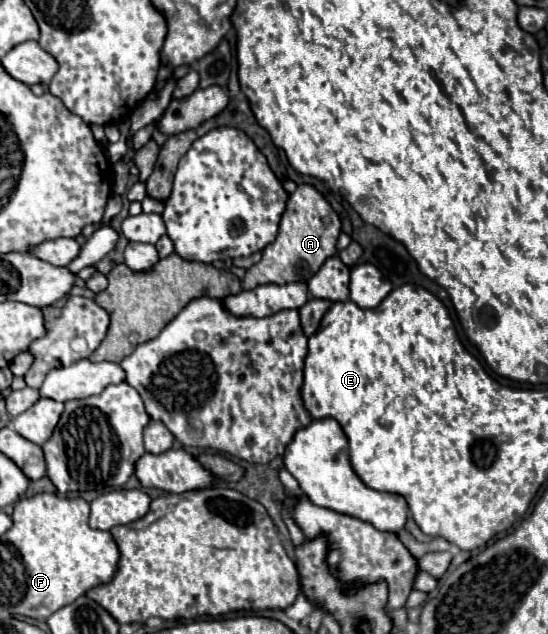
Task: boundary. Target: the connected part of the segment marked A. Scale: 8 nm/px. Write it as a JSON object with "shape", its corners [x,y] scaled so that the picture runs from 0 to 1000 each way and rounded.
{"shape":[[[546,292],[542,301],[527,311],[524,330],[509,352],[509,368],[498,383],[480,393],[480,409],[451,424],[443,440],[443,456],[458,459],[484,446],[531,446],[531,443],[564,443],[582,421],[615,402],[615,374],[622,368],[622,349],[604,330],[597,314],[568,292]]]}

